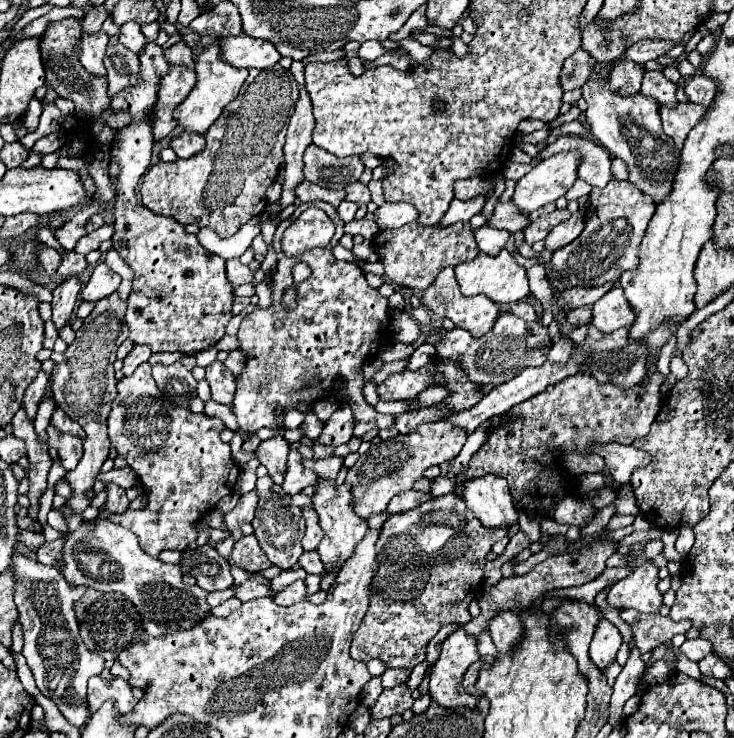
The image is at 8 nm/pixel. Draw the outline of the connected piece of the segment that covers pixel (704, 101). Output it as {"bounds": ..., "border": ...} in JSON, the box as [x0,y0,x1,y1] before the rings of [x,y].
{"bounds":[685,74,717,106],"border":[[[705,74],[693,76],[689,80],[689,84],[685,86],[685,92],[687,92],[689,100],[695,102],[695,104],[701,104],[701,106],[709,106],[713,102],[715,90],[717,90],[715,82],[709,76],[705,76]]]}

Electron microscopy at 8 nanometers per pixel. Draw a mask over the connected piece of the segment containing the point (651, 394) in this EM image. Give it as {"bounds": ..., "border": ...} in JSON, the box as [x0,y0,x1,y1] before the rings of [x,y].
{"bounds":[453,372,663,516],"border":[[[577,372],[575,376],[547,386],[541,394],[507,410],[509,416],[517,418],[497,418],[497,426],[489,430],[485,444],[471,456],[469,466],[455,476],[453,494],[463,496],[465,482],[495,474],[509,482],[519,510],[547,512],[547,516],[551,516],[565,496],[577,492],[579,484],[577,476],[565,468],[565,456],[571,452],[591,454],[597,444],[633,444],[641,440],[659,414],[659,386],[663,380],[663,374],[653,374],[653,382],[649,382],[645,390],[637,390],[637,386],[621,390],[617,386],[601,386],[591,374]]]}

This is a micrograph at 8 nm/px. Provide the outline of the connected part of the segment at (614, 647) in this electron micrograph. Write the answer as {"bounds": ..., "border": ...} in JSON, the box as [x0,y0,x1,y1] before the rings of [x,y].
{"bounds":[589,618,621,670],"border":[[[601,618],[599,624],[595,626],[595,636],[589,648],[591,660],[603,670],[609,662],[615,660],[619,646],[621,646],[621,632],[609,620]]]}

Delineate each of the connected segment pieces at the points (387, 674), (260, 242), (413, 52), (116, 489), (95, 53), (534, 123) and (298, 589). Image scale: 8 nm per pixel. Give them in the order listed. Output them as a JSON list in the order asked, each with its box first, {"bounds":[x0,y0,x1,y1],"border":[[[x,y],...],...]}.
[{"bounds":[381,668,409,688],"border":[[[387,668],[383,674],[381,674],[381,684],[383,688],[393,688],[401,682],[407,682],[409,678],[409,670],[393,670],[393,668]]]},{"bounds":[251,234,267,262],"border":[[[261,234],[251,242],[251,248],[253,248],[253,252],[255,252],[255,260],[257,260],[257,262],[263,262],[265,256],[267,256],[267,244],[265,244],[265,240],[263,240]]]},{"bounds":[401,41,433,65],"border":[[[401,41],[401,48],[405,48],[418,65],[424,65],[433,53],[429,46],[421,45],[417,41]]]},{"bounds":[105,484,129,514],"border":[[[107,484],[105,492],[107,492],[105,508],[107,508],[109,512],[119,514],[119,512],[125,512],[125,510],[129,508],[129,498],[125,496],[125,490],[123,490],[121,486],[117,486],[117,484]]]},{"bounds":[81,32,109,78],"border":[[[97,32],[97,34],[91,34],[91,36],[85,34],[83,36],[81,64],[85,66],[87,72],[91,72],[97,78],[107,78],[107,68],[103,64],[107,44],[109,44],[109,36],[105,32]]]},{"bounds":[519,118,545,134],"border":[[[527,118],[527,120],[521,120],[519,122],[519,134],[531,134],[535,130],[541,130],[545,128],[545,122],[543,120],[533,120],[533,118]]]},{"bounds":[275,580,307,606],"border":[[[295,580],[291,586],[287,586],[285,590],[281,590],[279,594],[275,594],[275,602],[279,606],[291,606],[291,604],[297,604],[305,598],[305,592],[307,592],[307,586],[303,580]]]}]

